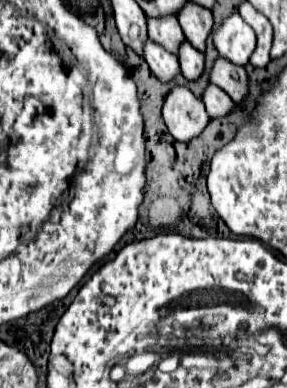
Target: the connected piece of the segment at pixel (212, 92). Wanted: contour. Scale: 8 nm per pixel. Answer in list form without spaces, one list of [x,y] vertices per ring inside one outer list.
[[[211,83],[205,87],[201,101],[205,103],[207,113],[209,113],[211,119],[215,119],[215,117],[225,117],[225,115],[233,109],[231,97],[229,97],[225,91],[221,91],[217,85],[211,85]]]

